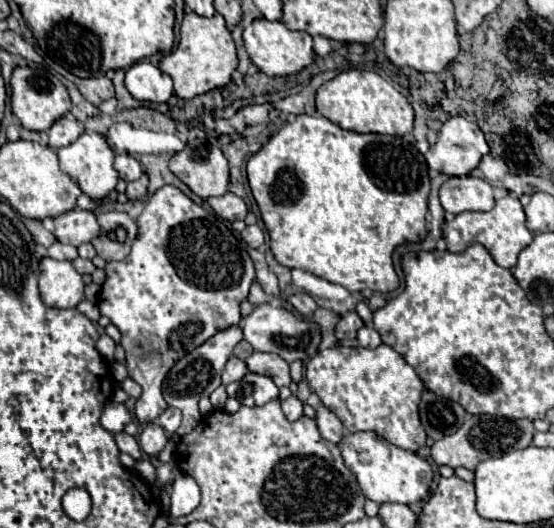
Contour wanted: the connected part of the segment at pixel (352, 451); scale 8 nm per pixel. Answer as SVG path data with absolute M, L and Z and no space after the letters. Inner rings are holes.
M371 431L361 433L347 433L343 441L339 443L341 455L345 459L345 465L349 471L357 477L357 483L363 491L363 495L375 503L419 503L429 495L431 483L433 483L433 469L431 465L421 459L419 455L405 451L381 437L377 437Z

